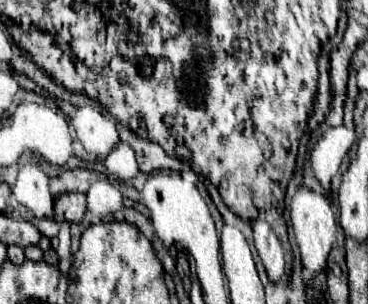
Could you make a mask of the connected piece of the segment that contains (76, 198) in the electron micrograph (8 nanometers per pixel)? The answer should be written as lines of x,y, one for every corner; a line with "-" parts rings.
63,193
55,199
55,221
59,223
77,223
83,219
85,211
83,193

